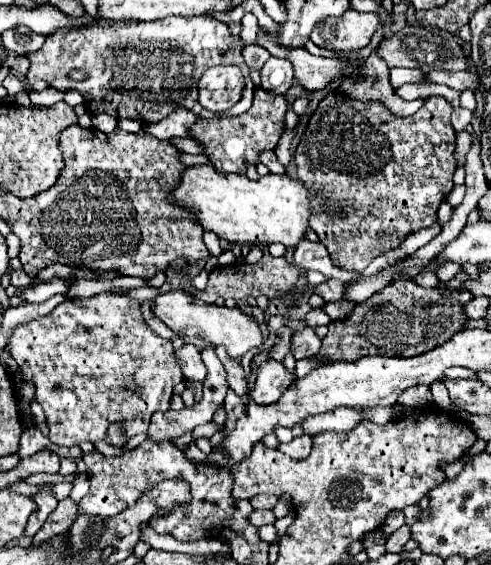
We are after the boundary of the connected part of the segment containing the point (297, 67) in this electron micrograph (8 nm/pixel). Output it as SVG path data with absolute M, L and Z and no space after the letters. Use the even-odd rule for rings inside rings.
M264 31L258 33L258 45L266 47L270 55L286 57L294 65L294 77L298 83L310 91L324 89L328 83L342 79L342 77L356 77L356 67L348 67L336 59L326 57L314 57L306 49L288 49L278 45L274 39L266 39Z

